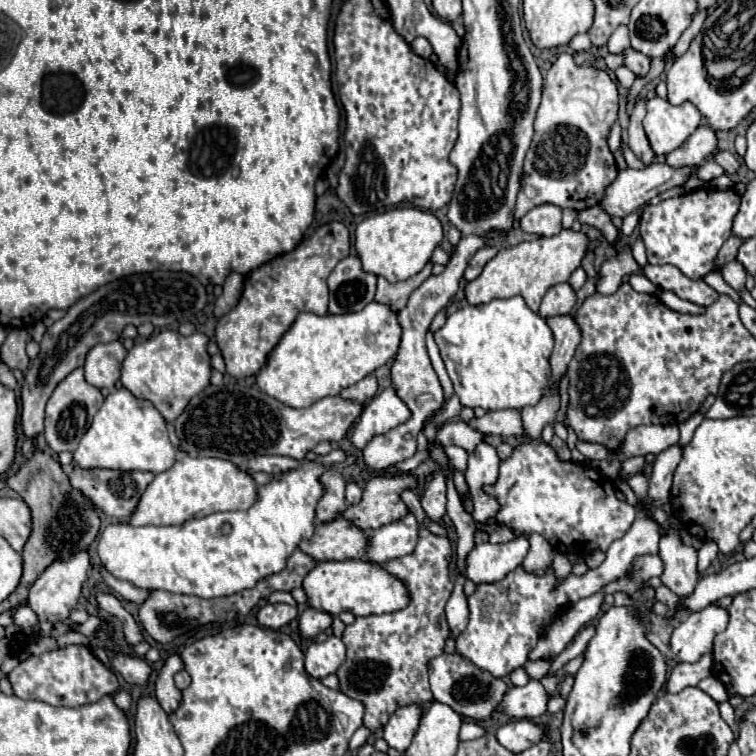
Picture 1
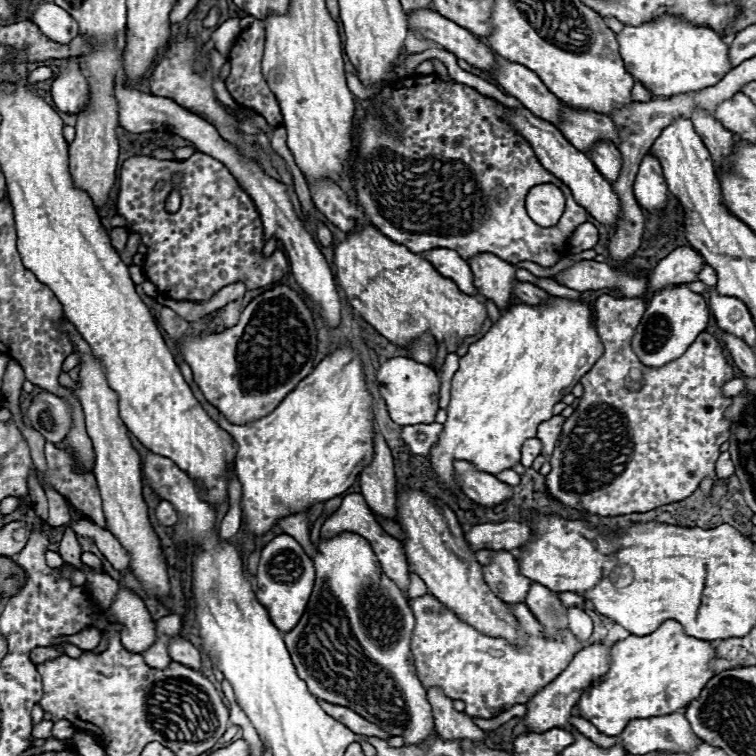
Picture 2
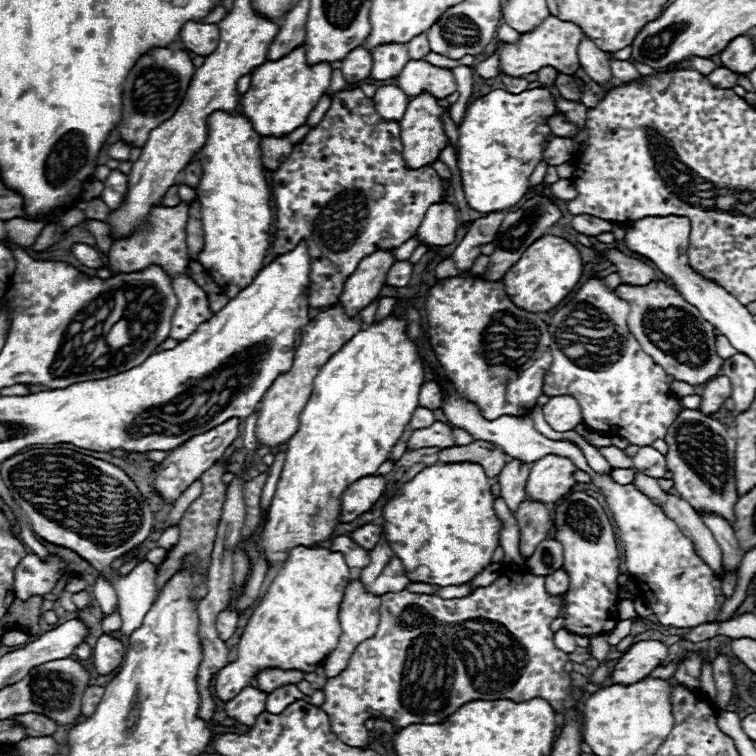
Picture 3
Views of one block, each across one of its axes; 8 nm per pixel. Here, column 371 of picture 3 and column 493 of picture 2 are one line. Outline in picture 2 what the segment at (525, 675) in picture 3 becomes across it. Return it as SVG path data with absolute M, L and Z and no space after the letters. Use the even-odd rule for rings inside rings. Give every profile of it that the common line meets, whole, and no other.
M430 594L410 600L410 608L416 616L412 652L420 682L424 688L440 686L448 698L464 700L466 714L472 718L496 718L514 704L528 702L568 666L576 652L584 648L584 644L580 644L568 630L552 640L544 638L538 620L532 616L526 604L512 604L512 612L520 620L526 636L524 650L516 650L506 640L494 640L466 622L460 622Z

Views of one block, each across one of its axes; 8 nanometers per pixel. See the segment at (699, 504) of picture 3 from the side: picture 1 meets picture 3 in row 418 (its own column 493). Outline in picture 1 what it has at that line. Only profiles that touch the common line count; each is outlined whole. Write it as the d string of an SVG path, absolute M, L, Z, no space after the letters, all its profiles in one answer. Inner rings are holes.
M458 652L442 654L428 664L430 670L430 688L436 702L450 706L462 718L472 718L476 722L490 720L494 712L498 712L498 702L502 702L508 684L502 678L494 678L486 674L486 670L478 670L468 658L462 658Z

